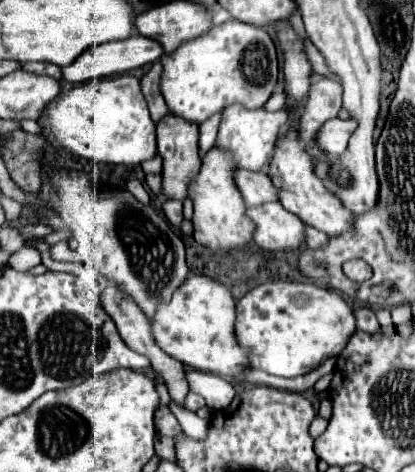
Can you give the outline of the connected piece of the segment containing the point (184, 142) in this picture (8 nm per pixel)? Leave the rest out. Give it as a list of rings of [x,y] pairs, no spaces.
[[[169,112],[165,118],[161,118],[161,122],[157,122],[157,146],[159,146],[159,154],[163,158],[163,194],[167,198],[185,200],[187,186],[201,166],[199,126],[195,122],[189,122],[185,118],[179,118]]]

